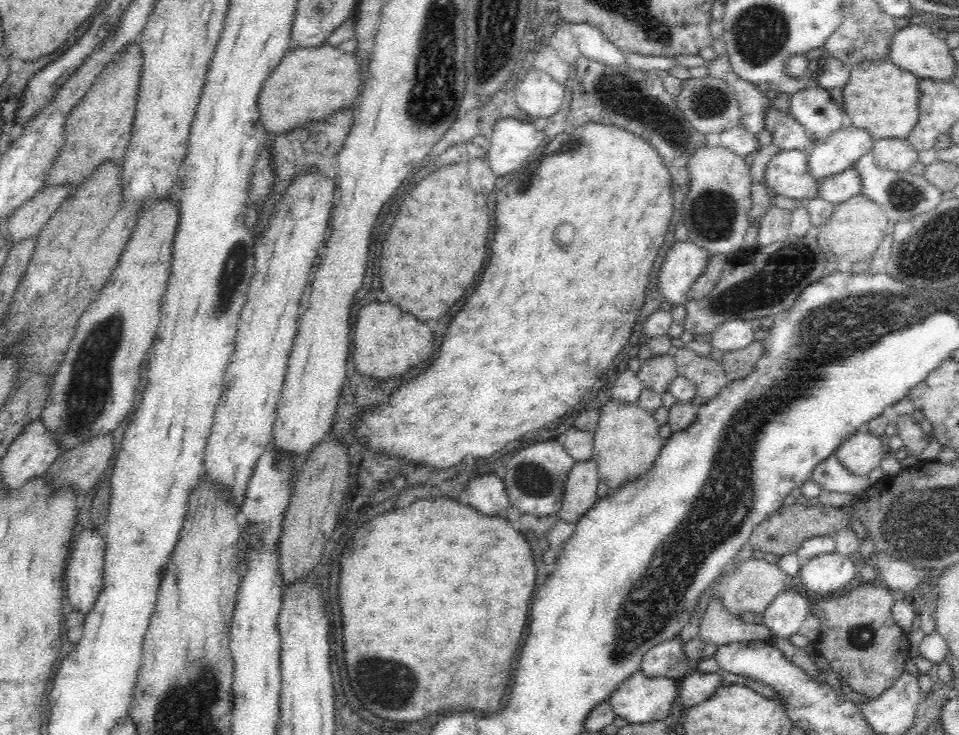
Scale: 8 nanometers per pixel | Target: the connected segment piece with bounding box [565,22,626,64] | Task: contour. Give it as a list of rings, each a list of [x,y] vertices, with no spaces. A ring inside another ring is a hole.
[[[585,22],[565,25],[576,39],[582,55],[606,64],[620,64],[626,61],[625,51],[610,42],[599,28]]]

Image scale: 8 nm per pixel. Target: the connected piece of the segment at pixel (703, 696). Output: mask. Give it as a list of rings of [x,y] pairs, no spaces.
[[[693,668],[690,674],[680,678],[677,701],[680,708],[690,708],[693,704],[706,700],[718,688],[727,685],[720,672],[703,674]]]

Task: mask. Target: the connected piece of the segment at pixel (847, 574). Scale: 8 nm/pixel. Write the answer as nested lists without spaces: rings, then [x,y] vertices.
[[[832,553],[818,554],[807,560],[799,570],[799,577],[810,592],[828,596],[841,592],[857,580],[859,566],[851,556],[844,557]]]

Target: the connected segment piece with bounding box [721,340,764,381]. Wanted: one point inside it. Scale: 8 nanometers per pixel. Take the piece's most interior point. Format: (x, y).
(737, 364)

